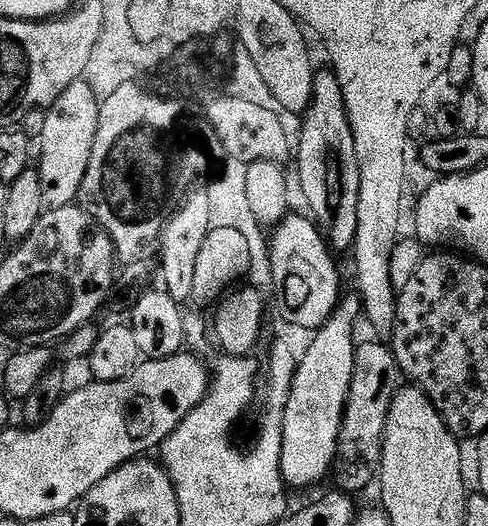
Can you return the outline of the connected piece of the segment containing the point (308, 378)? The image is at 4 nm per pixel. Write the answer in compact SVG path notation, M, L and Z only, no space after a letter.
M345 294L335 313L325 321L324 326L311 336L312 344L308 352L299 356L292 392L288 394L286 409L284 410L284 424L282 425L282 477L289 488L312 487L320 483L324 478L329 478L336 461L336 446L340 436L340 426L344 420L344 410L348 404L350 385L354 377L354 365L356 364L356 349L358 339L352 336L352 326L362 315L362 300L359 294Z

